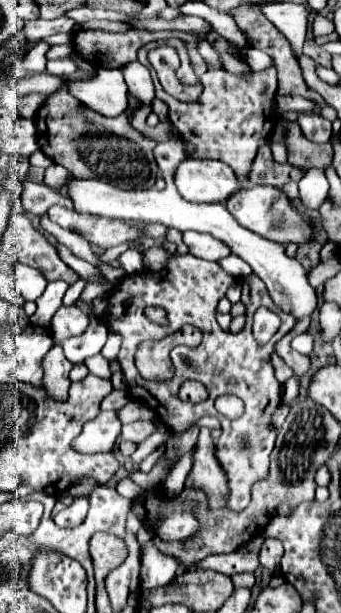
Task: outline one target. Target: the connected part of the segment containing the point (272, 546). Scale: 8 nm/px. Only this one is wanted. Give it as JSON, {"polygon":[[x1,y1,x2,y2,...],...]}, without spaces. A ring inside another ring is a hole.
{"polygon":[[268,538,264,541,260,549,259,561,261,566,265,567,270,573,280,571,280,561,284,550,282,543,274,538]]}

